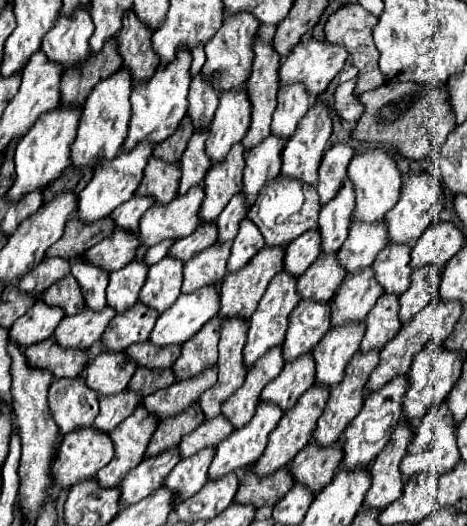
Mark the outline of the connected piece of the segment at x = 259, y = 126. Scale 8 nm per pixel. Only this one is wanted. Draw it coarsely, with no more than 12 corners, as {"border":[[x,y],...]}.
{"border":[[257,38],[247,80],[251,126],[241,140],[253,150],[271,134],[281,58]]}

